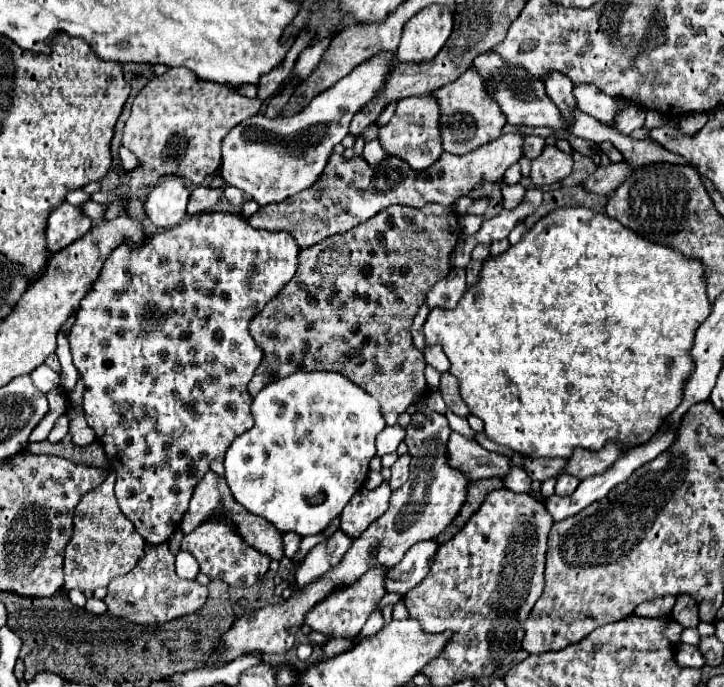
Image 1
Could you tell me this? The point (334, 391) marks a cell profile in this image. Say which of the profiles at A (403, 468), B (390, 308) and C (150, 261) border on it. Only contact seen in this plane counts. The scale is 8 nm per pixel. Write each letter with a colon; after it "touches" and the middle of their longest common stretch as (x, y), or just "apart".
A: apart
B: touches (335, 372)
C: touches (244, 432)

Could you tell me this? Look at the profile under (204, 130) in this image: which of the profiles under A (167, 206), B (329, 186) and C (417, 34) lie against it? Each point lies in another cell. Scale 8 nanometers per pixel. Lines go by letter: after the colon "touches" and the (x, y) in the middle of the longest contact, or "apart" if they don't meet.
A: touches (165, 179)
B: apart
C: apart

